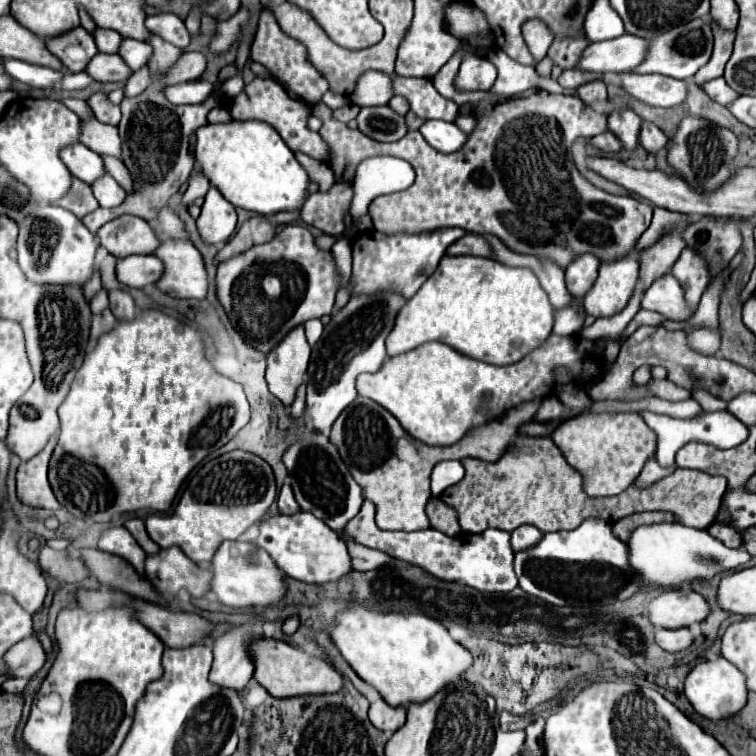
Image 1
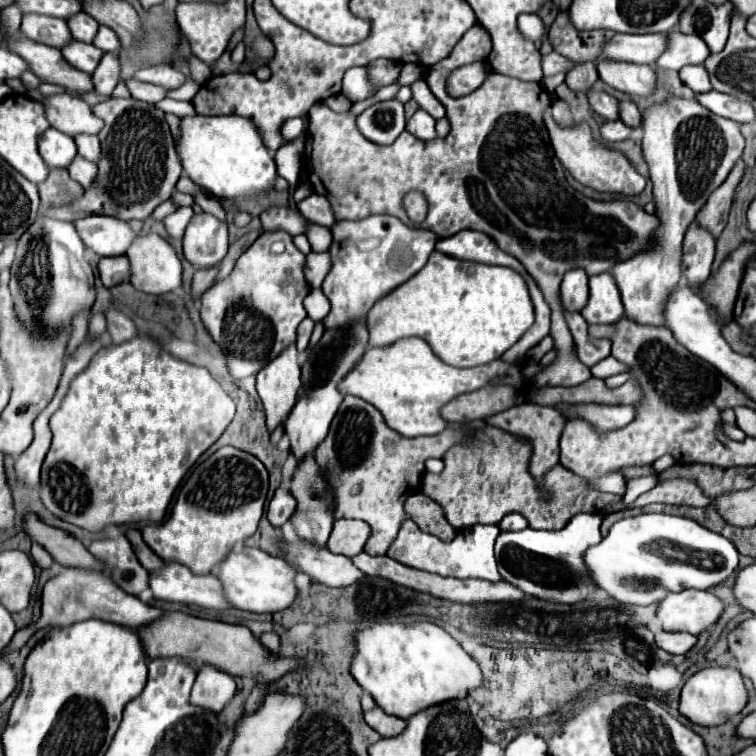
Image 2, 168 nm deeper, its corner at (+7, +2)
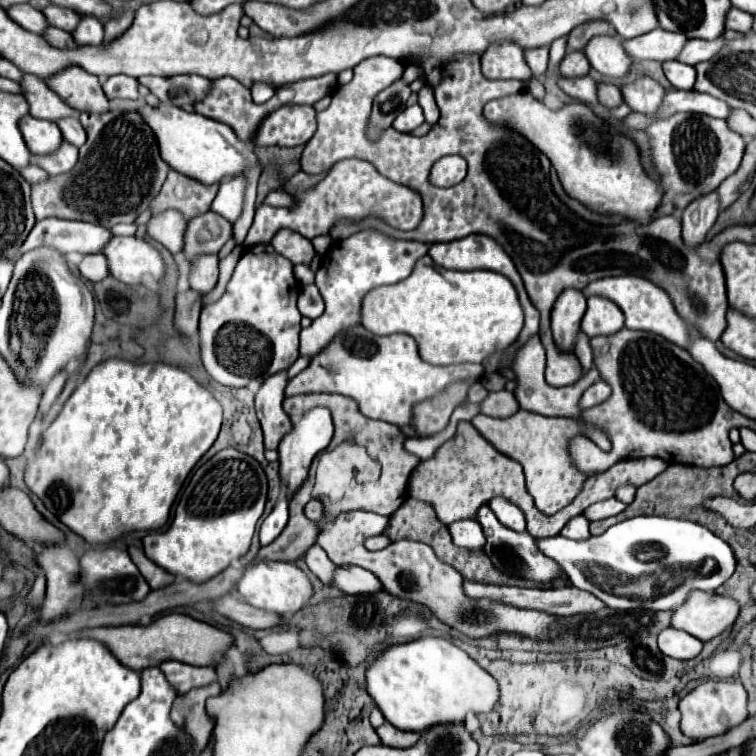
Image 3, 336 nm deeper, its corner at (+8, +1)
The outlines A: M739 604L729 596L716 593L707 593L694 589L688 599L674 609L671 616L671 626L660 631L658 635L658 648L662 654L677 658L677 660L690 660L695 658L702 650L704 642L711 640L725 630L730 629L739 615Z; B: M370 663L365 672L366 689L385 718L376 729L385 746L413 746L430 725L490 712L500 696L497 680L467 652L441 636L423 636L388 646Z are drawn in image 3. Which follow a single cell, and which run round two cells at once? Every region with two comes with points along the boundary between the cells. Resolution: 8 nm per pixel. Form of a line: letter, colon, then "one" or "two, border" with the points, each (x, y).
A: two, border (670, 627), (687, 631), (703, 643)
B: two, border (386, 721), (406, 730), (420, 732)

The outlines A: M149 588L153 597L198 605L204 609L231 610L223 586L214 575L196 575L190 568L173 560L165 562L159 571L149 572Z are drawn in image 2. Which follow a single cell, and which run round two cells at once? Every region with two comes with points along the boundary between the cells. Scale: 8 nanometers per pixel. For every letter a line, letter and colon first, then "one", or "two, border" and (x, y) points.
A: one

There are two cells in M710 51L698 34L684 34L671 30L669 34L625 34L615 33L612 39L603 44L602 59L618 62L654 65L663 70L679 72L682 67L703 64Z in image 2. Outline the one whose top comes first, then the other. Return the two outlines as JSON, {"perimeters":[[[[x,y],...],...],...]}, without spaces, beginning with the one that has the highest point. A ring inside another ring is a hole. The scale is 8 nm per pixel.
{"perimeters":[[[[671,30],[667,34],[666,51],[659,55],[654,67],[679,72],[682,67],[703,64],[710,51],[698,34],[684,34]]],[[[615,33],[603,44],[602,59],[654,65],[667,48],[667,34]]]]}

